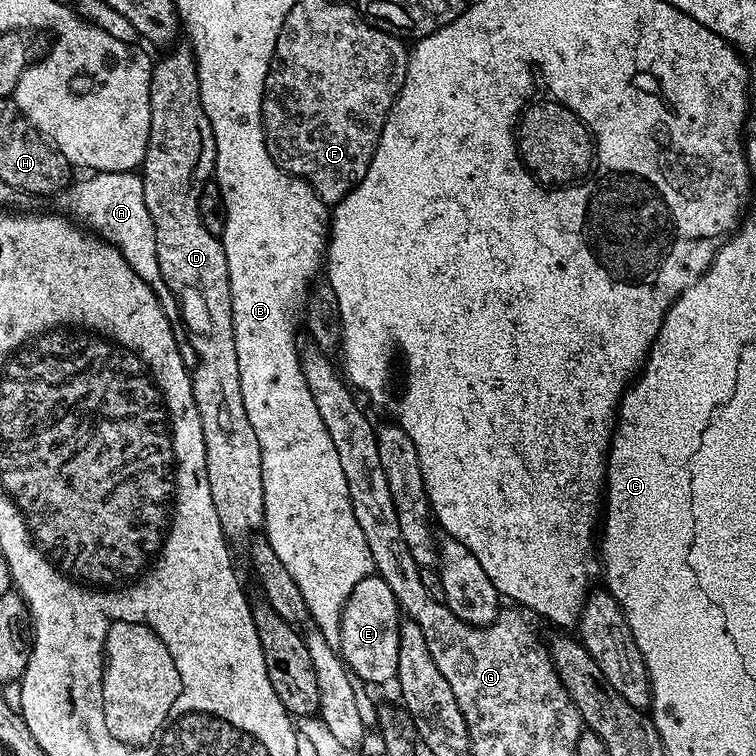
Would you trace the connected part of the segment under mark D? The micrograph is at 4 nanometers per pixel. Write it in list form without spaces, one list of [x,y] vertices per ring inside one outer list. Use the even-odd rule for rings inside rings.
[[[191,51],[176,52],[152,69],[150,86],[150,138],[142,165],[142,179],[146,210],[153,222],[154,247],[157,264],[161,268],[161,278],[170,292],[176,296],[176,304],[184,309],[187,329],[192,341],[187,345],[196,355],[196,369],[191,369],[192,397],[202,422],[202,434],[206,446],[206,470],[212,495],[211,508],[218,510],[218,522],[225,537],[235,542],[239,536],[252,534],[264,522],[264,495],[262,494],[262,454],[258,446],[258,434],[246,418],[246,406],[242,402],[242,386],[238,374],[238,354],[234,346],[232,329],[232,295],[230,294],[230,274],[226,266],[224,245],[217,237],[211,236],[200,221],[198,198],[204,187],[210,183],[216,171],[216,143],[210,122],[202,110],[200,87],[197,84],[196,62]]]

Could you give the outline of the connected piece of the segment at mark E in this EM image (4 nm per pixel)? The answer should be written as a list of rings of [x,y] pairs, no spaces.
[[[373,574],[358,582],[341,608],[336,635],[338,654],[357,681],[384,684],[395,679],[399,621],[400,605],[384,579]]]

